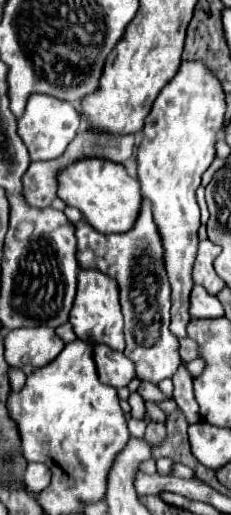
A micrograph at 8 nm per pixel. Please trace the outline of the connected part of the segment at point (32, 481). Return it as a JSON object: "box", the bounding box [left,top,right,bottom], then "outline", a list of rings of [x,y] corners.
{"box":[17,464,51,492],"outline":[[[27,464],[23,480],[17,480],[25,492],[41,492],[51,482],[51,472],[45,464]]]}

